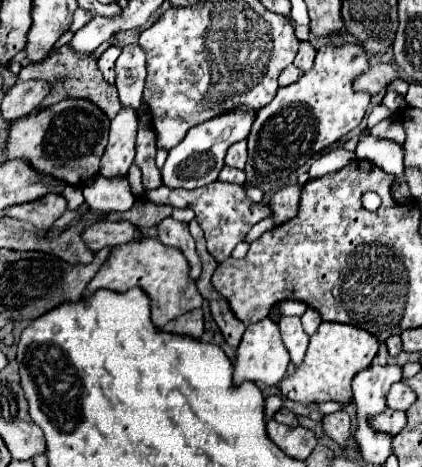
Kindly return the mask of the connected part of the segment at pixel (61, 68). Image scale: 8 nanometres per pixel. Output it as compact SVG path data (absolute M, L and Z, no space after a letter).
M66 44L66 46L60 46L58 50L54 50L46 62L28 64L22 68L22 72L18 76L20 80L44 80L50 84L50 94L46 96L46 100L42 100L42 104L36 108L36 112L42 112L42 108L50 108L52 104L58 104L60 100L66 100L66 98L84 98L84 100L90 100L94 106L98 106L110 120L118 114L120 100L118 100L116 88L104 82L96 60L86 60L86 56L94 56L94 54L74 52Z

